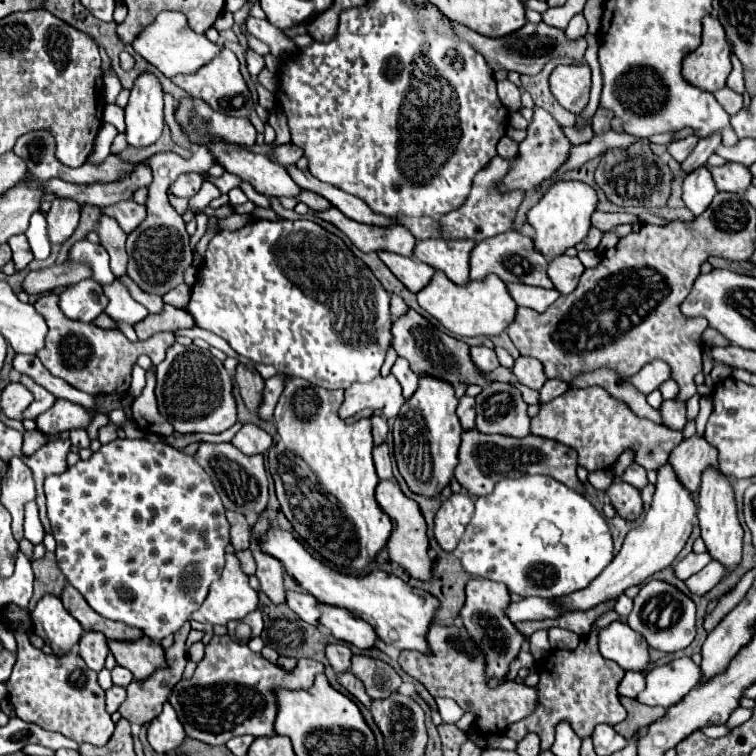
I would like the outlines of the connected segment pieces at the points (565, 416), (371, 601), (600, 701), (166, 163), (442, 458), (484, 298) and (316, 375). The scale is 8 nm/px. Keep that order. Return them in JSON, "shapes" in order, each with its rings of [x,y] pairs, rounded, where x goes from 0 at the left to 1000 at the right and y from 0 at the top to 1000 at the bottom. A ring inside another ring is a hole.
{"shapes":[[[[795,511],[753,513],[739,526],[716,534],[713,548],[702,553],[702,574],[731,579],[761,593],[766,601],[766,614],[776,622],[803,622],[827,593],[840,593],[840,611],[853,622],[869,622],[882,611],[888,595],[903,582],[901,569],[843,553],[827,532],[811,526]]],[[[361,696],[345,712],[345,728],[364,735],[374,746],[377,757],[393,772],[398,772],[409,786],[414,786],[422,796],[459,804],[462,810],[467,810],[470,815],[475,815],[478,820],[491,825],[493,833],[499,836],[499,841],[509,852],[517,852],[528,860],[552,860],[552,862],[567,865],[565,836],[581,807],[581,794],[573,786],[567,786],[557,778],[546,778],[538,770],[533,770],[530,765],[515,762],[512,757],[504,757],[504,754],[491,757],[488,762],[480,762],[480,765],[456,762],[446,754],[438,754],[435,749],[417,741],[398,722],[398,717],[388,712],[385,704],[372,701],[369,696]]],[[[783,832],[776,844],[769,844],[769,852],[761,860],[734,860],[718,876],[713,876],[713,931],[705,944],[694,952],[676,958],[668,966],[668,974],[689,979],[694,971],[708,968],[716,976],[716,992],[726,992],[734,979],[734,960],[742,952],[755,955],[766,976],[782,974],[784,963],[795,955],[813,960],[827,952],[827,937],[819,929],[816,905],[821,902],[827,886],[792,865],[790,860],[790,835]]],[[[213,201],[197,209],[197,220],[202,222],[202,241],[197,243],[197,265],[192,270],[194,288],[168,315],[168,333],[171,333],[168,362],[189,386],[218,392],[224,384],[242,376],[242,360],[253,352],[255,344],[250,325],[253,312],[245,304],[239,283],[231,280],[231,275],[224,270],[221,262],[221,249],[234,238],[237,230],[253,228],[253,217],[255,206],[250,212],[242,212],[231,201]]],[[[557,495],[552,519],[533,532],[528,550],[522,553],[520,601],[525,608],[525,619],[536,632],[536,638],[541,640],[541,646],[552,653],[575,656],[599,632],[599,622],[604,616],[604,593],[612,571],[602,540],[604,540],[604,526],[599,511],[583,500]]],[[[578,357],[573,370],[552,389],[552,399],[604,444],[660,444],[679,429],[684,418],[684,402],[673,389],[671,376],[660,365],[644,365],[636,373],[607,378]]],[[[403,288],[401,291],[364,291],[364,294],[358,294],[358,291],[332,291],[329,296],[324,296],[321,302],[311,304],[311,307],[295,304],[295,307],[284,310],[279,315],[276,325],[274,325],[271,352],[263,354],[261,373],[253,384],[253,397],[250,397],[247,413],[255,418],[255,423],[263,434],[279,437],[287,444],[292,444],[319,471],[324,471],[335,479],[343,479],[343,481],[358,481],[358,484],[366,487],[369,495],[403,500],[411,508],[425,511],[425,513],[435,513],[435,516],[462,513],[467,505],[488,505],[496,497],[501,497],[509,466],[517,455],[517,415],[515,415],[515,389],[512,389],[512,384],[504,378],[504,373],[488,357],[488,352],[480,344],[475,344],[448,312],[430,304],[425,296],[419,296],[414,291],[403,291]]]]}

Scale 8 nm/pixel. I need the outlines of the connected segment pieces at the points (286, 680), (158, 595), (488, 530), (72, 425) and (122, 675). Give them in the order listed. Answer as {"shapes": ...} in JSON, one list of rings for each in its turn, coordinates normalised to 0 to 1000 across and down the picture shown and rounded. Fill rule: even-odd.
{"shapes":[[[[282,841],[271,854],[271,868],[261,878],[253,899],[239,899],[224,923],[237,944],[237,952],[250,976],[274,984],[300,984],[311,974],[332,971],[361,974],[366,950],[366,913],[406,913],[414,907],[417,894],[430,889],[430,878],[414,870],[398,870],[390,886],[369,886],[366,878],[353,876],[345,865],[332,862],[327,852],[316,852],[303,841]]],[[[155,579],[155,582],[134,590],[131,598],[123,598],[123,603],[118,608],[104,608],[99,616],[89,619],[83,627],[62,630],[60,632],[60,656],[62,656],[62,685],[67,690],[70,712],[75,717],[75,725],[73,725],[75,749],[86,759],[91,772],[97,778],[102,778],[110,786],[110,791],[115,794],[115,799],[120,799],[120,804],[126,810],[131,810],[136,817],[187,831],[192,836],[192,841],[213,849],[218,841],[234,836],[253,817],[253,812],[269,799],[279,770],[287,767],[287,762],[292,762],[292,751],[298,746],[298,738],[295,738],[298,722],[303,720],[303,698],[306,698],[298,685],[298,672],[284,651],[282,638],[276,635],[271,622],[261,614],[261,608],[255,603],[247,603],[247,601],[216,587],[216,585],[202,587],[192,579],[181,579],[181,582]]],[[[689,630],[668,632],[655,640],[649,653],[631,659],[628,680],[618,693],[602,733],[615,757],[631,765],[665,770],[679,786],[692,791],[745,791],[774,778],[795,759],[795,754],[811,741],[811,714],[798,683],[774,656],[726,630]]],[[[75,529],[65,545],[54,548],[49,556],[49,563],[60,574],[78,574],[86,569],[99,569],[99,566],[115,566],[126,553],[126,545],[118,545],[115,540],[97,534],[91,529]]],[[[152,881],[147,886],[147,892],[149,892],[149,905],[155,905],[155,907],[171,907],[176,899],[176,892],[163,881]]]]}

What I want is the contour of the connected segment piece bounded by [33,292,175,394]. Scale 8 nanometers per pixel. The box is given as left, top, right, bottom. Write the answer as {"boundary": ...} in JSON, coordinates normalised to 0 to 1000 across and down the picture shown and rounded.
{"boundary":[[[65,386],[65,389],[57,389],[44,402],[46,410],[62,423],[62,431],[65,431],[60,460],[49,466],[49,474],[70,497],[89,503],[94,511],[115,521],[149,521],[149,519],[165,521],[173,508],[173,484],[181,479],[181,474],[187,468],[194,468],[202,481],[210,481],[218,474],[218,460],[224,460],[224,455],[231,447],[226,439],[210,439],[200,444],[197,450],[173,452],[157,434],[139,437],[123,426],[110,429],[110,426],[89,421],[81,413],[75,399],[78,399],[78,389]]]}

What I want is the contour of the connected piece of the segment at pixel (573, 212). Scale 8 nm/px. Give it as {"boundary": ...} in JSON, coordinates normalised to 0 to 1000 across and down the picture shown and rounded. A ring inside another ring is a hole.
{"boundary":[[[742,238],[734,241],[726,254],[700,278],[697,294],[708,302],[708,328],[718,333],[721,339],[739,339],[753,325],[761,325],[769,320],[779,302],[782,302],[782,286],[790,278],[790,254],[776,241],[766,238]]]}

